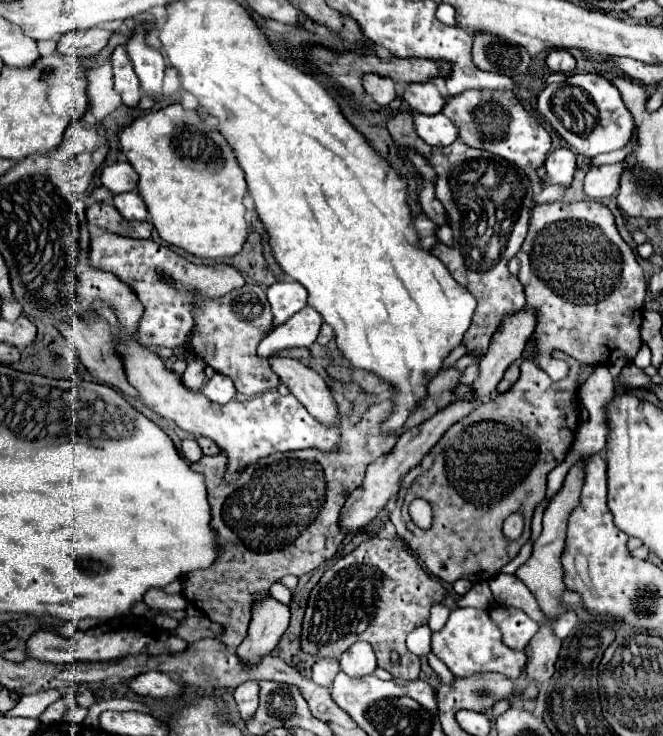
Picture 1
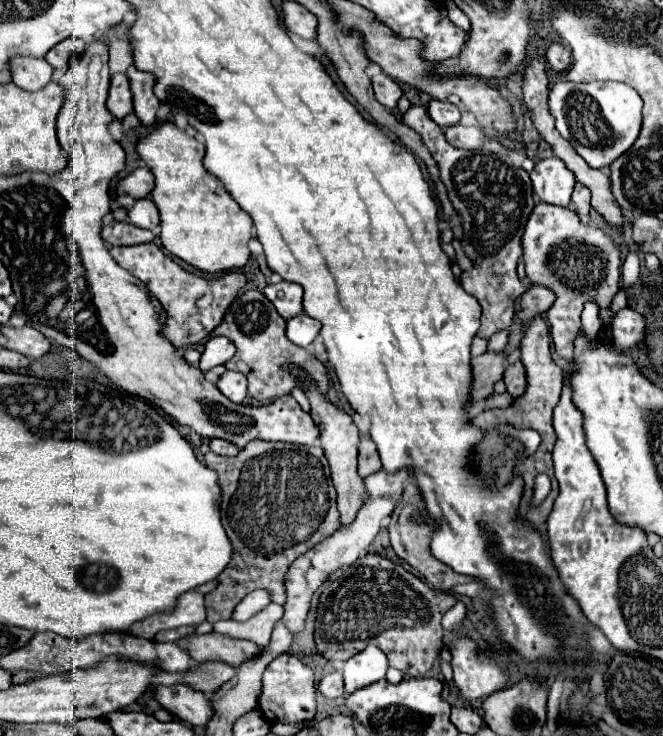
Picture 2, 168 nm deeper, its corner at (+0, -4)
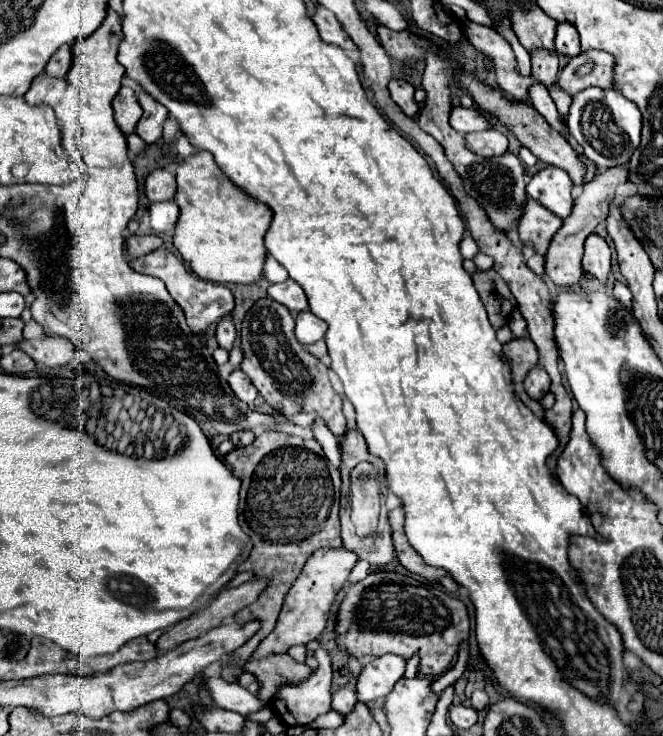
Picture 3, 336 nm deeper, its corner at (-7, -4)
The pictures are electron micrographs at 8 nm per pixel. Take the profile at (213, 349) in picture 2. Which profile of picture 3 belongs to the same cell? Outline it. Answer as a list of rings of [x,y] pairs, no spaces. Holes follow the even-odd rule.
[[[227,314],[219,320],[217,324],[217,334],[215,334],[217,342],[221,348],[225,350],[231,350],[233,344],[235,344],[235,338],[237,338],[237,332],[235,332],[235,324],[233,324],[233,314]]]

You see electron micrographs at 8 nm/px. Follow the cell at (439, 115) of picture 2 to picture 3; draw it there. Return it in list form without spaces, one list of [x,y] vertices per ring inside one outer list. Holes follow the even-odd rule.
[[[457,106],[451,110],[451,126],[459,134],[481,132],[481,130],[493,128],[491,120],[483,112],[479,112],[477,108],[463,108],[463,106]]]

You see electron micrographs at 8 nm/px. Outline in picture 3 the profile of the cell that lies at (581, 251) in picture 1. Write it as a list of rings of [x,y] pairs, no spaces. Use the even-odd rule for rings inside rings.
[[[529,196],[523,206],[523,214],[519,218],[519,236],[521,240],[531,242],[539,254],[545,254],[545,250],[549,248],[551,236],[557,232],[561,222],[563,220],[559,220],[557,216],[551,216],[551,212],[547,212],[537,200]]]

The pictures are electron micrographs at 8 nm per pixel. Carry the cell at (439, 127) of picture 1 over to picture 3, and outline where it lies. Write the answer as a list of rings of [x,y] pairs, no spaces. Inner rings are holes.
[[[497,130],[473,132],[473,134],[467,134],[465,138],[467,138],[467,148],[471,148],[471,152],[483,158],[503,156],[507,152],[507,136],[503,136]]]

